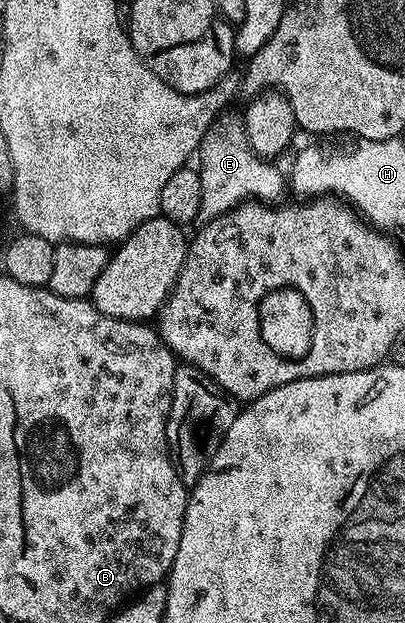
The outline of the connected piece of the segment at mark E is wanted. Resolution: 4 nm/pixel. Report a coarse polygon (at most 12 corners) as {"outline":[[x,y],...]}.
{"outline":[[242,123],[199,146],[203,224],[280,199],[287,178],[248,144]]}

